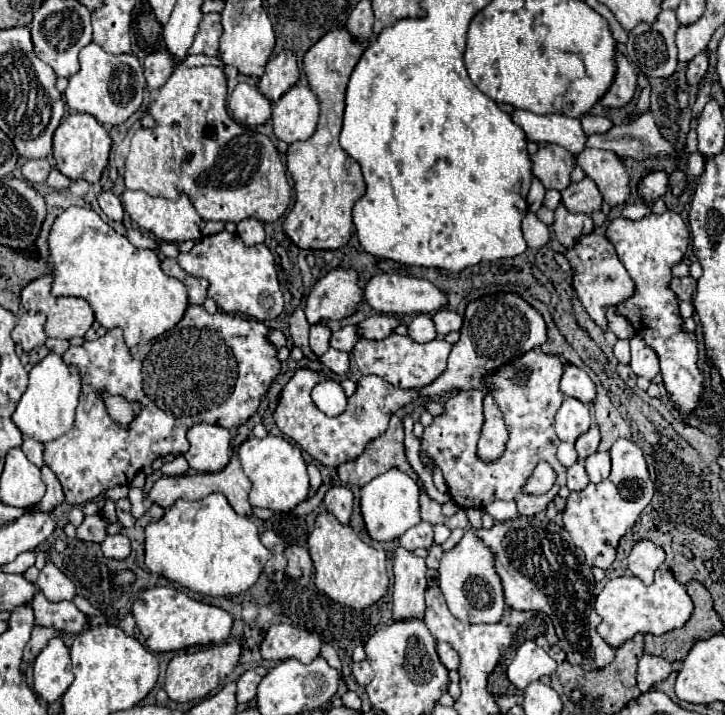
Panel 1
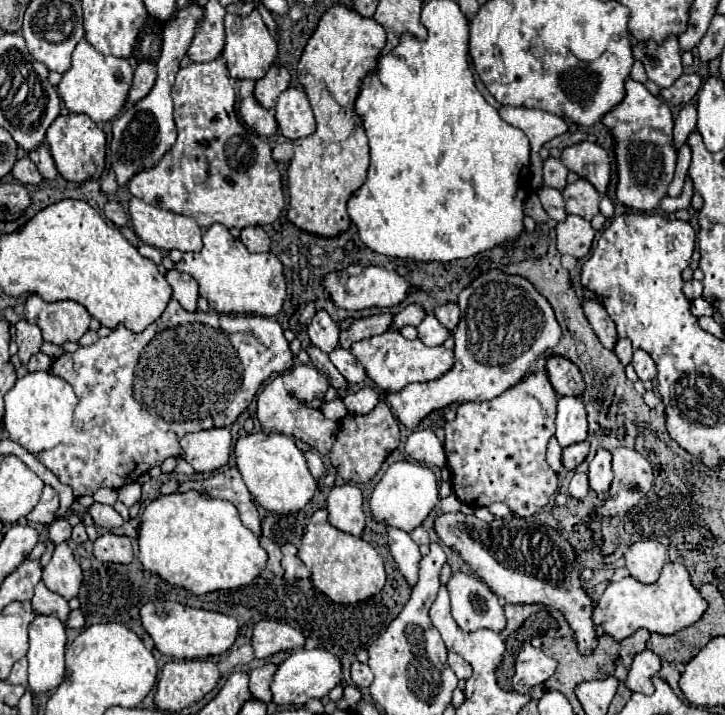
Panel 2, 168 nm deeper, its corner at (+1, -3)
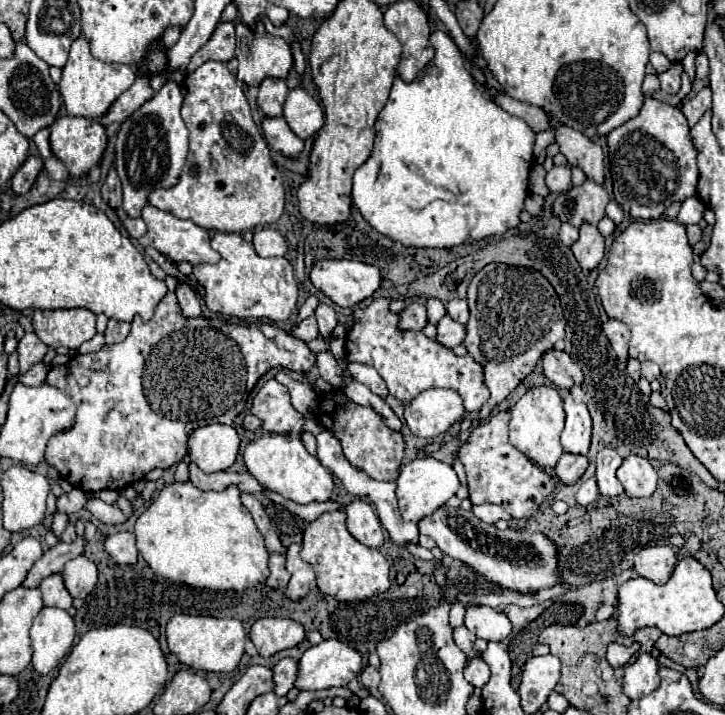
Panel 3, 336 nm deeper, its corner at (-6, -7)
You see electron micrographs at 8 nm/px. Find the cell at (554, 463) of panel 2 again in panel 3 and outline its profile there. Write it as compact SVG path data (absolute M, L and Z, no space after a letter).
M533 386L511 408L509 442L519 452L529 456L533 464L541 468L553 468L563 454L563 448L559 444L559 434L563 430L563 424L565 424L565 410L563 410L563 400L559 396L559 390L553 386Z

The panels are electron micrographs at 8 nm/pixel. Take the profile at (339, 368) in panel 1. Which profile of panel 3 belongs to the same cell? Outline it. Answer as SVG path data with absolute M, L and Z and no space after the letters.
M351 362L351 364L347 364L347 368L349 368L351 376L353 376L357 382L361 382L361 384L369 386L377 396L381 396L381 398L387 398L387 396L389 396L387 384L381 380L381 376L377 374L377 370L375 370L375 368L365 366L365 364L353 364L353 362Z

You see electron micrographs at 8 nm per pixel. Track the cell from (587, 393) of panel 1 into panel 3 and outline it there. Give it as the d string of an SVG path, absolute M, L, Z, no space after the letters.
M551 348L543 354L541 362L543 362L543 374L559 388L571 388L573 384L583 382L583 372L579 364L573 362L567 352Z

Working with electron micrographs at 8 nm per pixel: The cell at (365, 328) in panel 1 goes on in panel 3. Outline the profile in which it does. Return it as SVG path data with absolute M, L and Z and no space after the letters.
M437 298L427 300L427 316L429 316L431 324L437 324L445 314L447 314L447 310L445 310L445 304L441 300L437 300Z

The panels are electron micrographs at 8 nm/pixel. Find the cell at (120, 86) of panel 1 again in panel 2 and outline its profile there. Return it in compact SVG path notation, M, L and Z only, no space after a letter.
M82 40L72 54L70 70L62 74L62 82L58 84L58 94L70 112L88 114L94 122L108 122L116 118L118 112L124 108L128 92L132 88L132 78L134 70L126 58L100 54L86 40Z

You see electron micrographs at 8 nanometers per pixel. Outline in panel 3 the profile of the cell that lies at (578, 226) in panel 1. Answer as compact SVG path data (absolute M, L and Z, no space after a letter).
M583 224L579 240L571 246L579 266L583 270L593 270L599 266L599 262L605 256L605 238L599 234L597 226L593 224Z

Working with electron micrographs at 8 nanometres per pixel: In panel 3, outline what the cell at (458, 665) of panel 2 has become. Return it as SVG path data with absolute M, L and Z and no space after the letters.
M481 658L469 660L469 664L465 668L465 680L467 682L471 682L473 686L479 686L481 688L481 686L485 686L489 682L489 676L491 676L489 666Z

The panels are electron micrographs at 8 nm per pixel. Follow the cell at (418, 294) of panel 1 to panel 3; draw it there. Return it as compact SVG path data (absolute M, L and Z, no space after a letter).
M319 260L313 264L309 278L317 290L343 308L369 298L381 284L375 266L353 260Z

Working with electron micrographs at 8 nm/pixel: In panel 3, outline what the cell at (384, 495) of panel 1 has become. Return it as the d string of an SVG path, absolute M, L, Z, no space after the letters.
M425 456L415 458L401 466L399 478L397 478L397 498L399 498L399 512L405 520L419 522L421 518L433 514L437 508L441 508L457 490L459 490L459 478L451 464L445 464L437 458Z

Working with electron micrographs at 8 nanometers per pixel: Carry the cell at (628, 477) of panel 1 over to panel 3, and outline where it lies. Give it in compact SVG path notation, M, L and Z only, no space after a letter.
M627 456L617 470L627 496L651 496L657 486L657 472L649 460L641 456Z

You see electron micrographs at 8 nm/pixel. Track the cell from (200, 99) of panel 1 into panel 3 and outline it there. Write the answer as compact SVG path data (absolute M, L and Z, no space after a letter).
M215 60L201 64L181 82L181 94L183 94L181 116L189 128L187 164L181 172L177 186L169 190L151 192L149 204L159 210L175 214L177 218L193 220L201 228L219 230L219 232L245 232L245 230L253 230L255 226L265 226L279 220L285 206L283 180L271 162L269 148L261 130L251 118L247 98L243 90L237 86L237 80L229 72L227 64Z

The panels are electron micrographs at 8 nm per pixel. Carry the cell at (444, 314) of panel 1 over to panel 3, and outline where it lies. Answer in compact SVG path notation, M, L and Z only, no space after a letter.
M459 298L449 300L449 302L445 304L445 308L447 308L447 314L449 314L453 320L457 320L457 322L461 322L461 324L467 324L467 320L469 320L467 300L459 300Z

